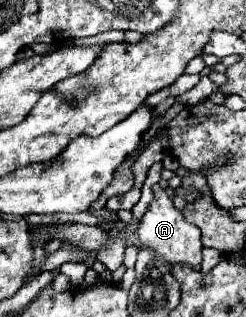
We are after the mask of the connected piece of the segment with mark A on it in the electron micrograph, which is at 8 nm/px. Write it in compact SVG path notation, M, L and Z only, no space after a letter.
M154 184L152 192L154 192L154 200L152 200L148 212L144 214L144 218L138 224L140 242L146 248L150 248L152 252L156 252L168 264L182 264L182 266L192 266L192 268L200 266L204 246L202 246L202 240L200 240L198 226L184 220L182 212L174 208L172 200L168 198L168 194L164 192L164 188L160 184Z

